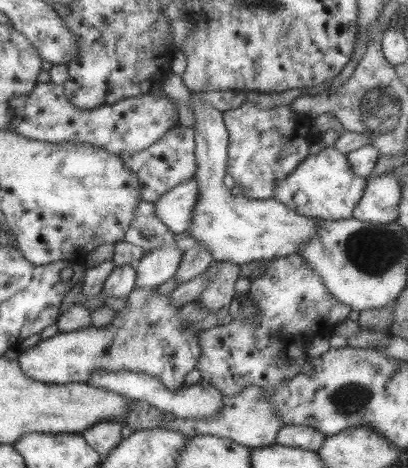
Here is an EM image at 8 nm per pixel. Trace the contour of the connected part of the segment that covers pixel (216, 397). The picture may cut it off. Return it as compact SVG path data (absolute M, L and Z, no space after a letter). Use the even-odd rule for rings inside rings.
M114 370L90 374L90 377L85 379L85 383L122 397L149 403L161 412L172 413L175 418L180 419L209 418L209 415L217 414L221 406L221 393L211 383L202 378L194 384L182 385L170 391L164 387L164 384L156 376L149 376L147 373L142 372Z

